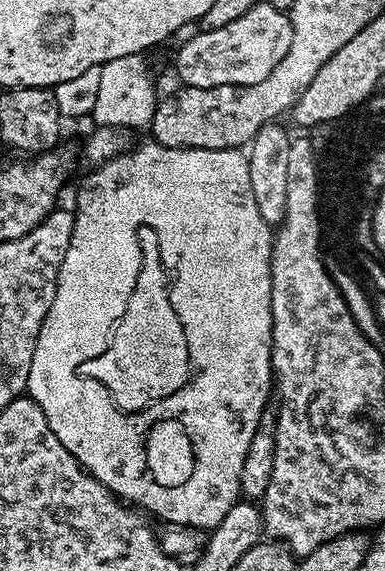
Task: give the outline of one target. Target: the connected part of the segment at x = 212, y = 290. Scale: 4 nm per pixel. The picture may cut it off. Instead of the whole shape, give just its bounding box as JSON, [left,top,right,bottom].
[26,142,275,530]

